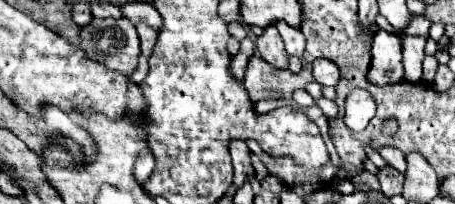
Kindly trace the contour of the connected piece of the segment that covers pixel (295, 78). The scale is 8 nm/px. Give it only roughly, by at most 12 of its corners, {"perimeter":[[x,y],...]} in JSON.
{"perimeter":[[258,55],[250,59],[244,85],[252,103],[290,99],[304,89],[308,69],[294,75],[274,69]]}

